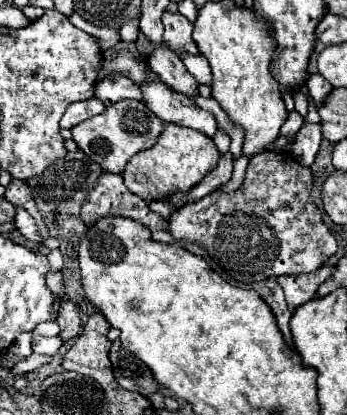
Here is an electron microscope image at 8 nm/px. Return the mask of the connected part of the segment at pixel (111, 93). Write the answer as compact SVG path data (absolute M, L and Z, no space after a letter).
M123 75L121 77L105 77L105 79L97 81L93 87L93 95L105 105L113 105L121 99L143 101L139 87L131 79L125 79Z

